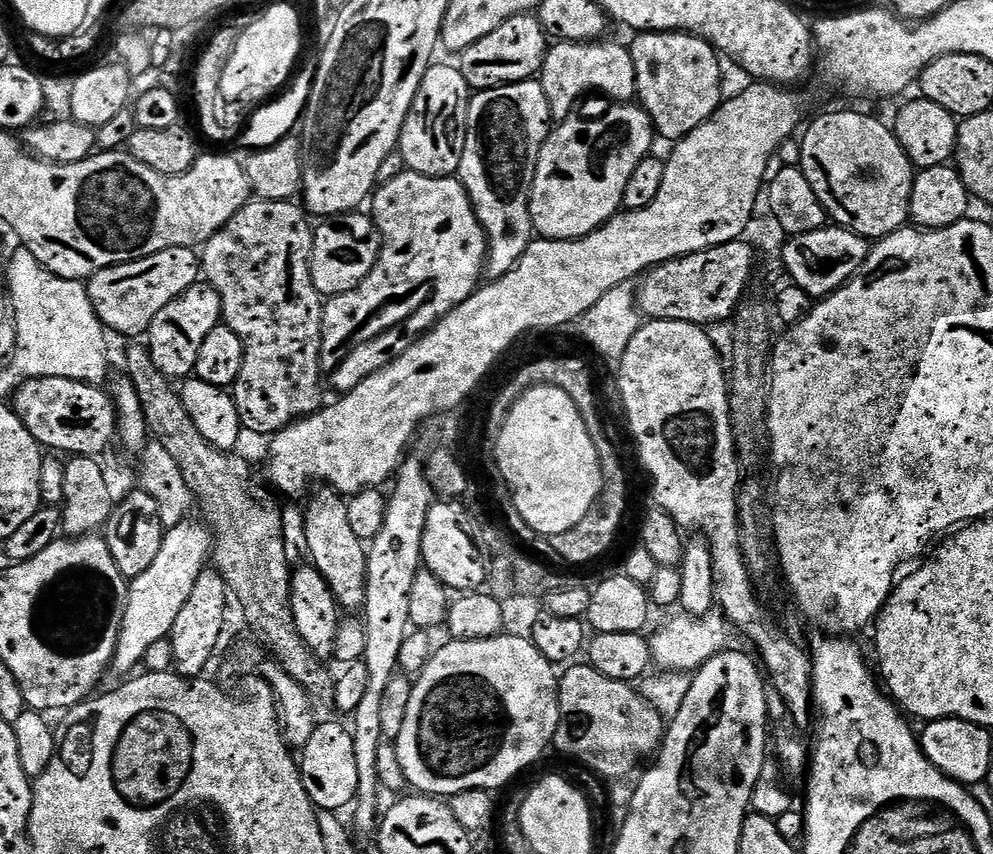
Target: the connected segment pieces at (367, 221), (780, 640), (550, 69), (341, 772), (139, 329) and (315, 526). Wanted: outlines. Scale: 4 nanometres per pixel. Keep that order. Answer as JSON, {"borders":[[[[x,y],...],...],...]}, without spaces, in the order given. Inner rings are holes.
{"borders":[[[[363,211],[344,212],[340,216],[330,216],[321,228],[315,229],[312,237],[312,281],[321,297],[341,296],[354,290],[374,270],[380,261],[380,231],[371,215]]],[[[648,320],[641,323],[618,361],[620,396],[624,399],[628,428],[636,439],[640,460],[644,463],[649,478],[652,479],[652,488],[656,491],[655,503],[672,516],[673,522],[680,530],[696,528],[692,530],[707,537],[712,549],[713,586],[715,603],[719,611],[735,631],[737,628],[756,647],[755,655],[767,679],[777,688],[785,704],[787,715],[798,725],[806,726],[814,716],[812,661],[809,653],[805,649],[803,652],[772,621],[773,613],[761,604],[748,573],[739,538],[737,492],[740,486],[740,466],[731,426],[729,377],[726,375],[725,361],[724,364],[720,361],[711,338],[704,332],[707,331],[699,324],[677,320]]],[[[608,38],[599,42],[566,40],[549,47],[544,64],[538,73],[542,90],[546,94],[553,121],[567,120],[573,115],[576,103],[587,92],[601,92],[612,102],[628,102],[636,96],[636,75],[631,51],[620,44],[611,44]]],[[[328,720],[317,723],[315,730],[310,734],[310,742],[306,742],[298,756],[300,777],[304,789],[317,809],[339,813],[357,799],[359,790],[358,765],[355,758],[355,742],[353,733],[340,724]]],[[[167,248],[141,260],[96,272],[87,281],[86,287],[94,310],[109,333],[140,338],[147,333],[158,310],[170,306],[174,298],[194,287],[201,276],[202,260],[193,249]]],[[[322,488],[305,507],[305,526],[310,560],[326,578],[327,584],[343,609],[361,609],[366,600],[367,549],[350,526],[348,503],[335,489]]]]}

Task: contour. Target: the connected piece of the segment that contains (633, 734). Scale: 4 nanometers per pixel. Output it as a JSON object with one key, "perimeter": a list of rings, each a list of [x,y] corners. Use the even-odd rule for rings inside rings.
{"perimeter":[[[587,662],[565,667],[559,681],[560,721],[554,741],[558,751],[581,760],[604,776],[628,778],[624,776],[631,774],[639,760],[651,757],[659,749],[666,720],[629,681],[606,678],[606,674]]]}

